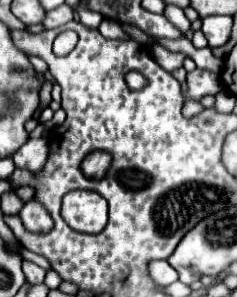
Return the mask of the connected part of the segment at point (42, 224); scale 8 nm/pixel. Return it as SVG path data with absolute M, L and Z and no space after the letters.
M36 197L30 199L22 207L20 217L22 217L26 229L30 229L30 231L48 231L50 229L50 213L40 205L40 201Z

